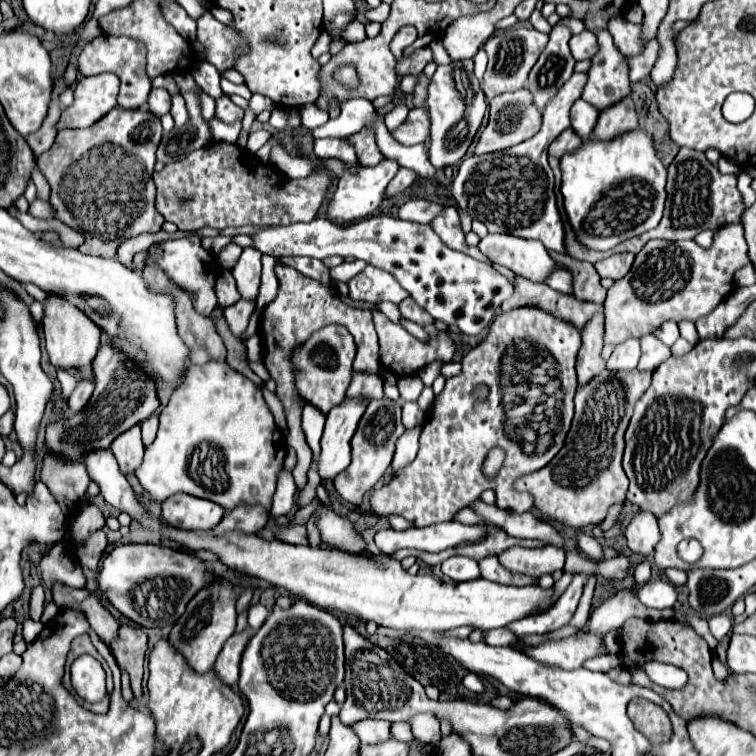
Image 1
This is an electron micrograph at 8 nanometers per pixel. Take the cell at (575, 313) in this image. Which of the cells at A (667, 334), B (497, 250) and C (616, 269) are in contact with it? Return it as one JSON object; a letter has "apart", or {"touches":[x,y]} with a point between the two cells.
{"A":"apart","B":{"touches":[529,279]},"C":"apart"}

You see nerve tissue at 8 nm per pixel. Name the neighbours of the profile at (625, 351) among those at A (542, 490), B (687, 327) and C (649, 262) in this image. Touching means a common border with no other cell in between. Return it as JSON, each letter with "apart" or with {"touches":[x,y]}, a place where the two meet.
{"A":{"touches":[621,369]},"B":"apart","C":{"touches":[626,339]}}

